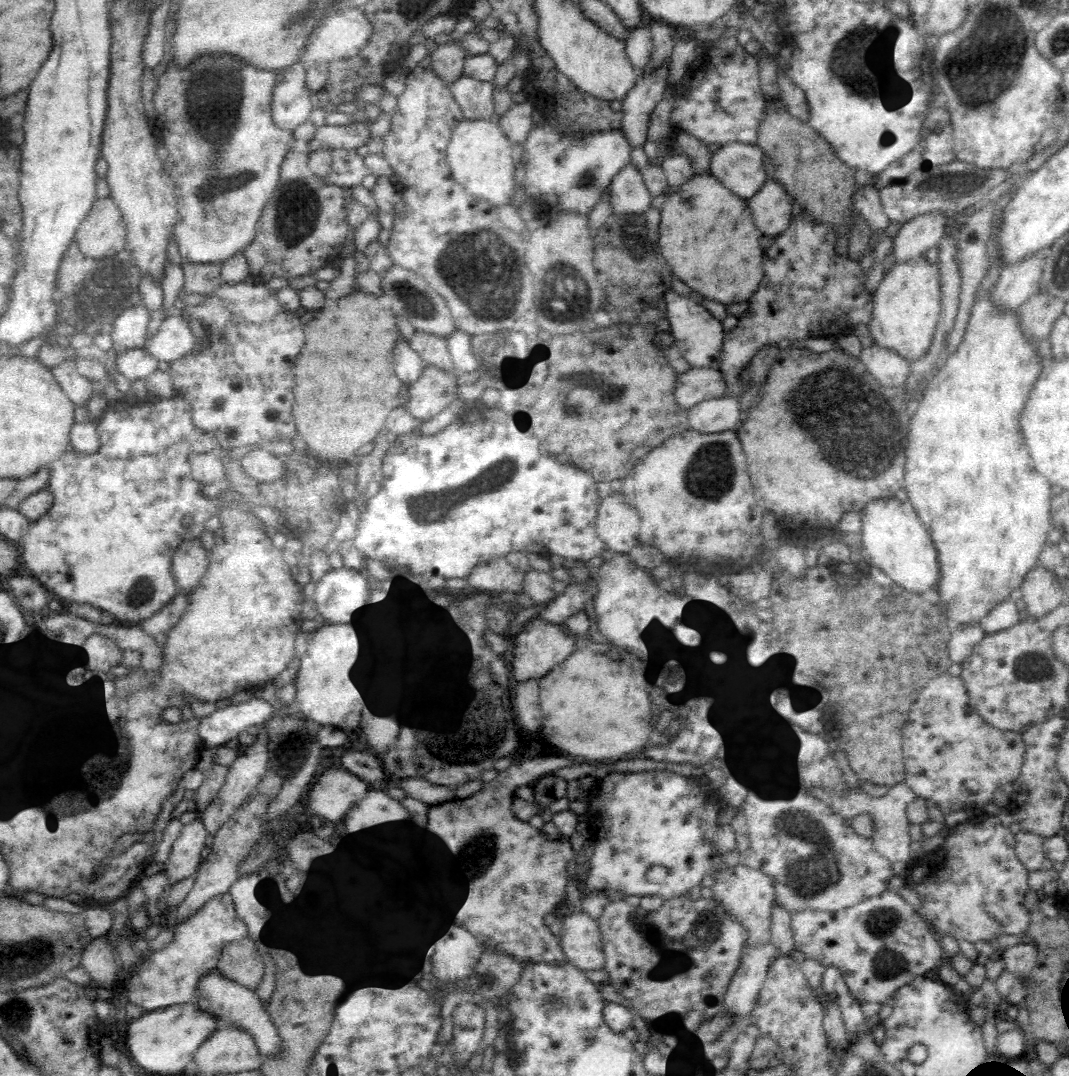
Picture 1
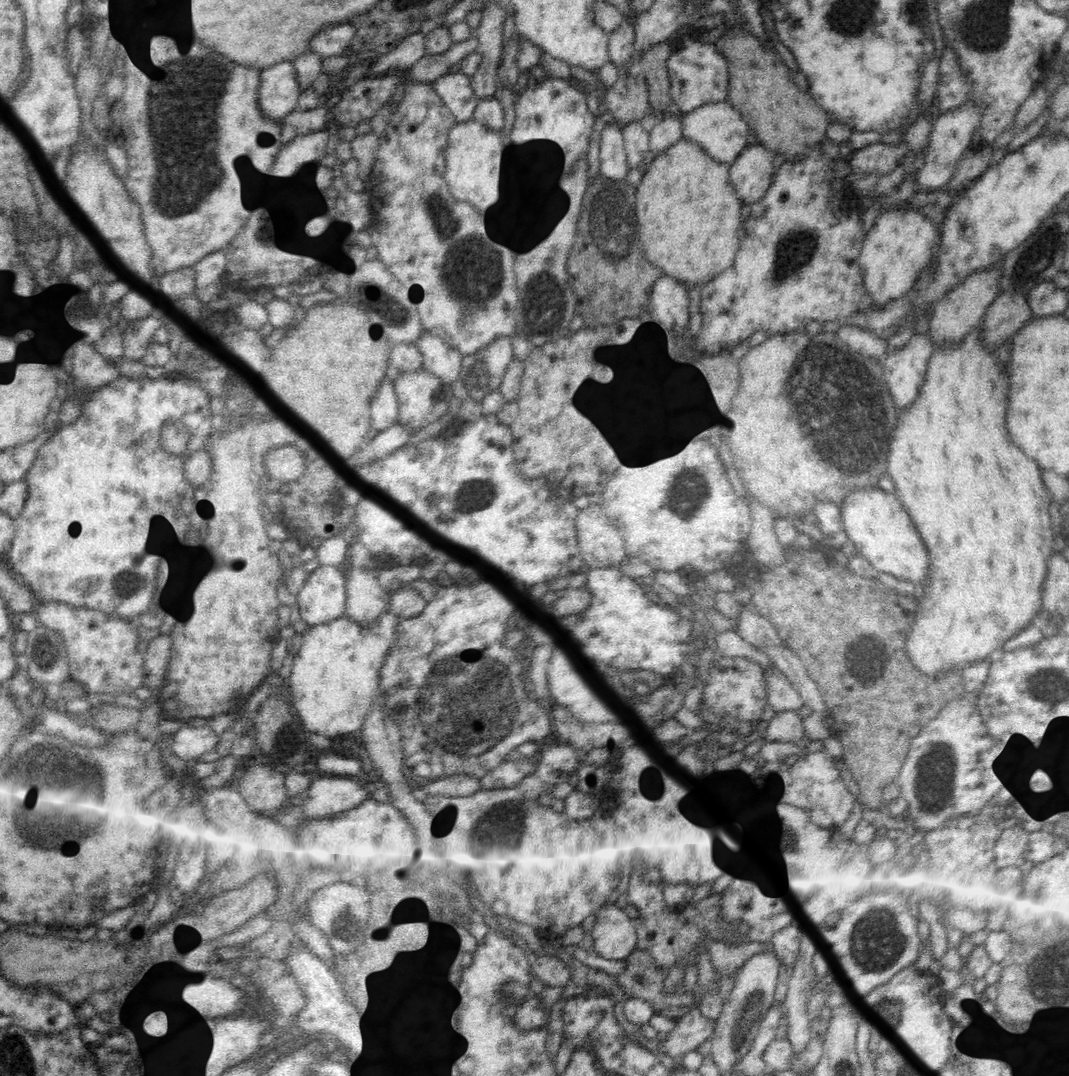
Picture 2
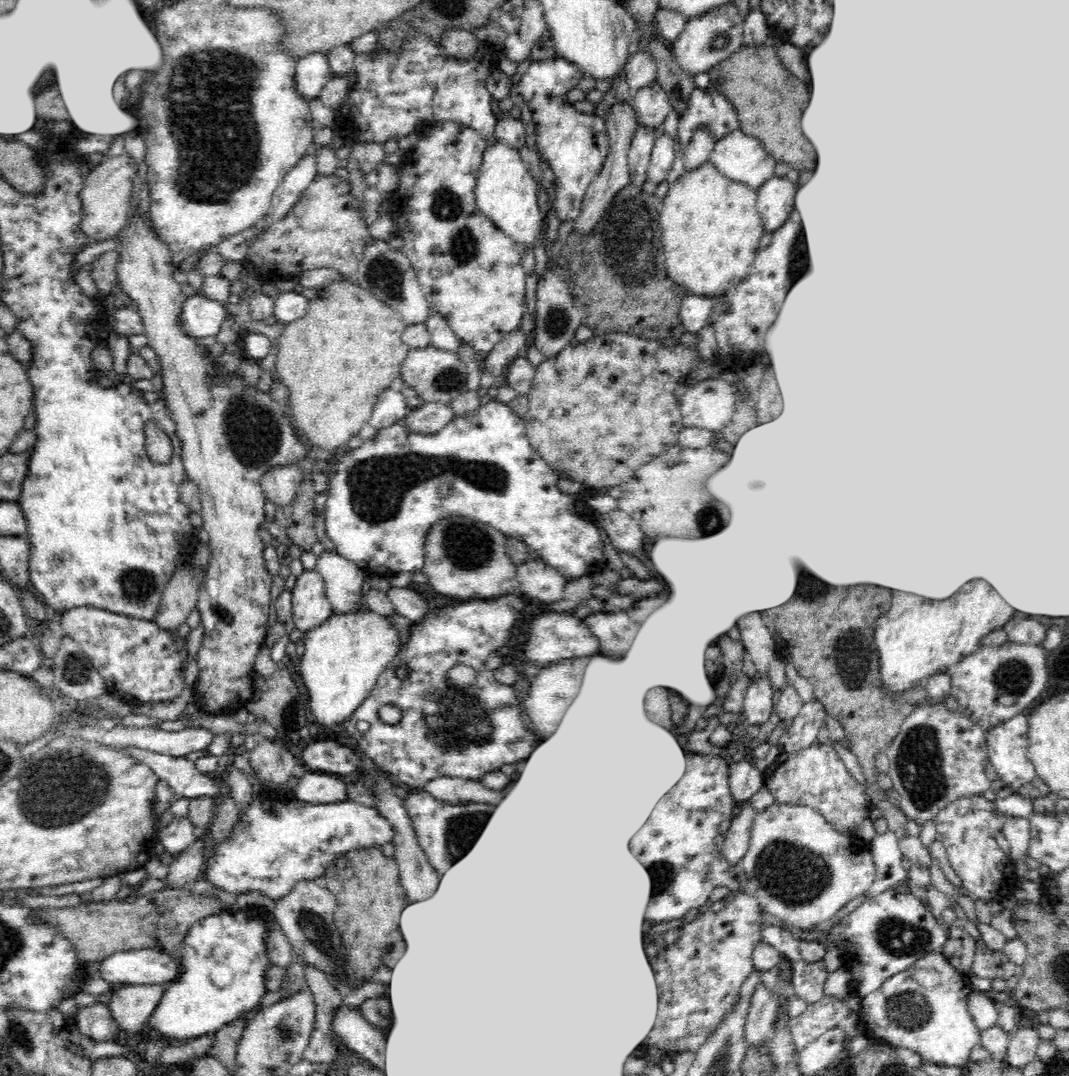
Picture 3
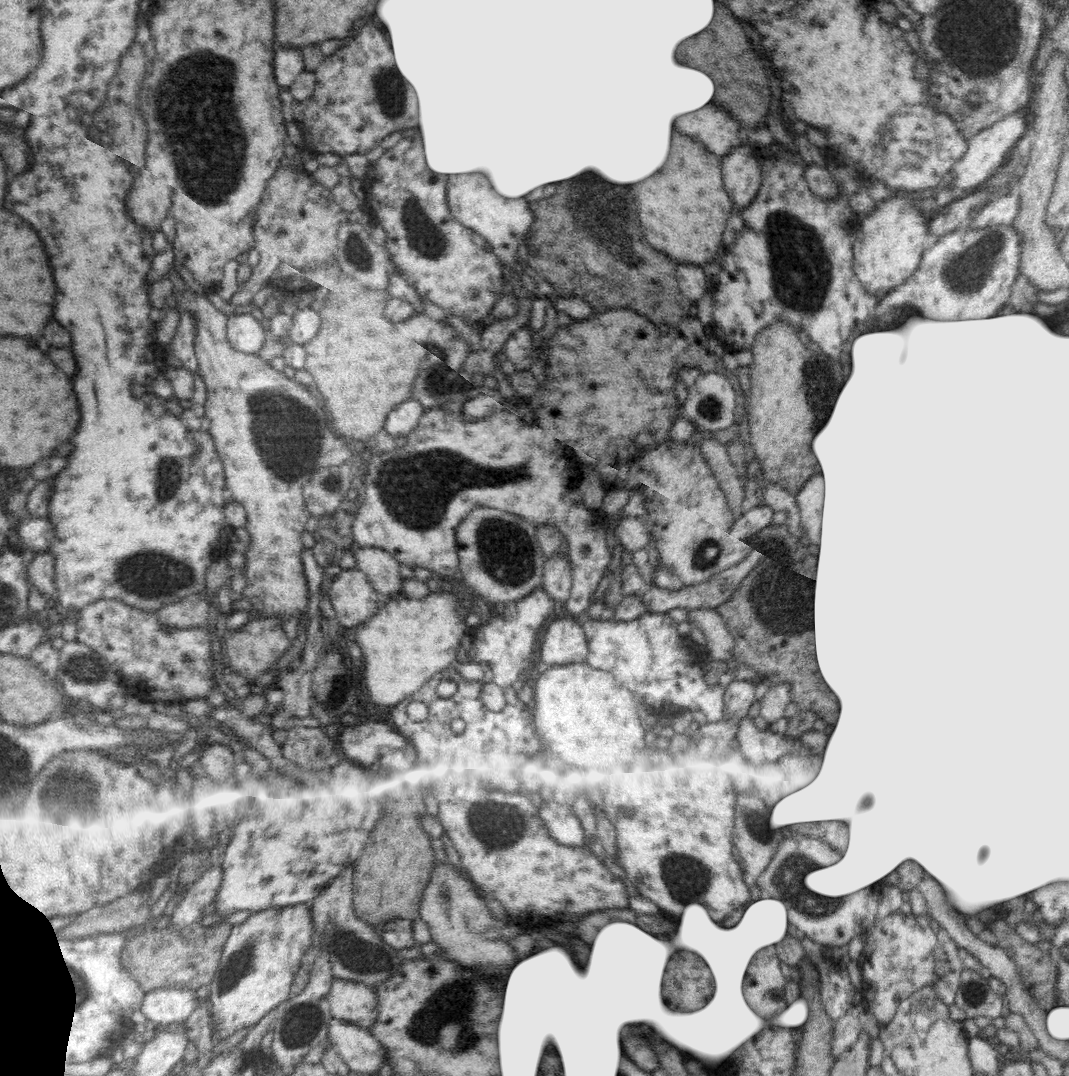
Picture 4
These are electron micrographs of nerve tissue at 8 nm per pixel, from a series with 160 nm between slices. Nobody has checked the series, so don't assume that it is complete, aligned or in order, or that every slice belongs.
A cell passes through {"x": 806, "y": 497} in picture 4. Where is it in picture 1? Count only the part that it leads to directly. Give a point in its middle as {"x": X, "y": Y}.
{"x": 892, "y": 537}

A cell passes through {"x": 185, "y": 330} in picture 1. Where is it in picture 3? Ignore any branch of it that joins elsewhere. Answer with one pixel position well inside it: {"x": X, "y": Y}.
{"x": 202, "y": 316}

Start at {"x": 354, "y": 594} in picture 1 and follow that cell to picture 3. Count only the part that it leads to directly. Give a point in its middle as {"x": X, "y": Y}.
{"x": 309, "y": 606}

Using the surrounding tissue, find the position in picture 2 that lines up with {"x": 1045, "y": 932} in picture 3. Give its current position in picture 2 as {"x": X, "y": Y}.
{"x": 1030, "y": 935}

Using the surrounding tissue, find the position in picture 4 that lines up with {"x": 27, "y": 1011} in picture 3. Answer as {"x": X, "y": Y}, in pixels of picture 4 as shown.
{"x": 85, "y": 1050}

